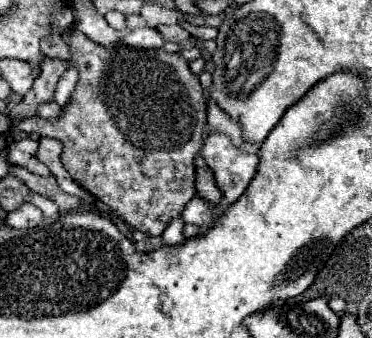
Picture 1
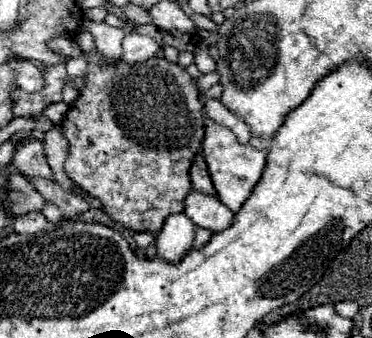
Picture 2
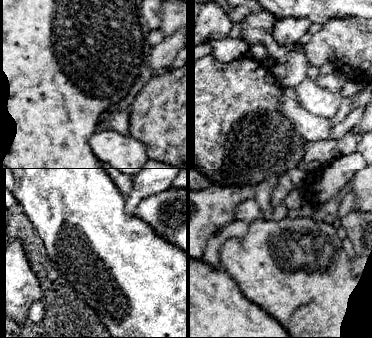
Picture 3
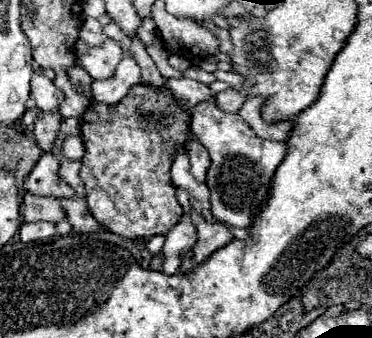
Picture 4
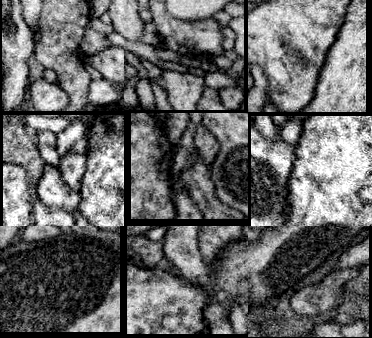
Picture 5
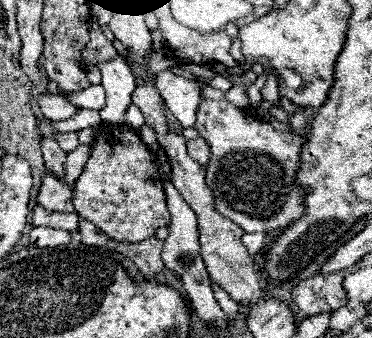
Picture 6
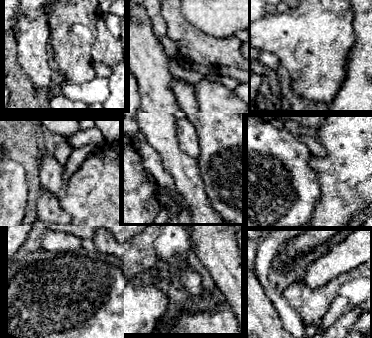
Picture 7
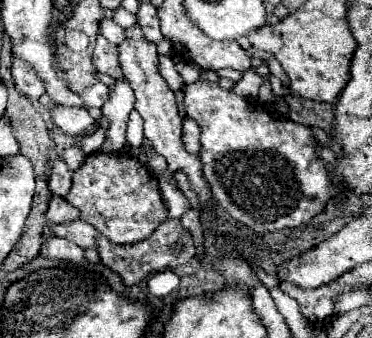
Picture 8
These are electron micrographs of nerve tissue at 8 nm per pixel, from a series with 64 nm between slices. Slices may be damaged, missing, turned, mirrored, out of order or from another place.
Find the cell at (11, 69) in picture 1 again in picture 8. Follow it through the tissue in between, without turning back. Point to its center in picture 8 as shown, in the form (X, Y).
(74, 121)

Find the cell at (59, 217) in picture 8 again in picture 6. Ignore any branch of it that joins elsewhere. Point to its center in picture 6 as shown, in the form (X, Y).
(57, 195)

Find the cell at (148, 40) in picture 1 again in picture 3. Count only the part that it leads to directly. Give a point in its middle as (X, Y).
(313, 129)

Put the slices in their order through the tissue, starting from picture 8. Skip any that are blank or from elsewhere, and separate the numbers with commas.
8, 7, 6, 5, 4, 3, 2, 1

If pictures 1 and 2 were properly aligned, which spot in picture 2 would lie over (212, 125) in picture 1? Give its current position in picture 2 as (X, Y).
(211, 126)

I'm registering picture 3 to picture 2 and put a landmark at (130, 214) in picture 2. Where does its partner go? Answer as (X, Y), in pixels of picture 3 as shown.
(150, 109)

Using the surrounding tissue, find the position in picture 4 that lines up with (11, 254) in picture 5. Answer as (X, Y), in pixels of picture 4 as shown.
(11, 256)

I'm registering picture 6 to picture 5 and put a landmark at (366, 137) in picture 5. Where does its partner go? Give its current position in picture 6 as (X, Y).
(369, 127)

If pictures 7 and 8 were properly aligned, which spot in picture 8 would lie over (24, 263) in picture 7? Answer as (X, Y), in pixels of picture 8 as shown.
(16, 264)

